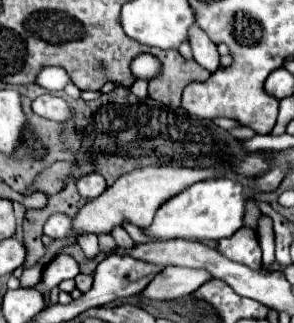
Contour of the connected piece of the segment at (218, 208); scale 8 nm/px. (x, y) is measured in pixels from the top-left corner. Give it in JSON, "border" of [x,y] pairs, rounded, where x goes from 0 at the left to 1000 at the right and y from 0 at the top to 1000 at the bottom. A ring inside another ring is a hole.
{"border":[[[779,551],[697,557],[677,570],[656,570],[650,582],[636,582],[636,594],[616,594],[616,607],[595,607],[595,619],[568,619],[568,632],[554,632],[554,644],[541,644],[541,656],[527,663],[514,706],[493,706],[493,718],[541,743],[575,743],[575,737],[752,743],[799,724],[827,700],[833,625],[840,613],[813,563],[793,563]]]}

